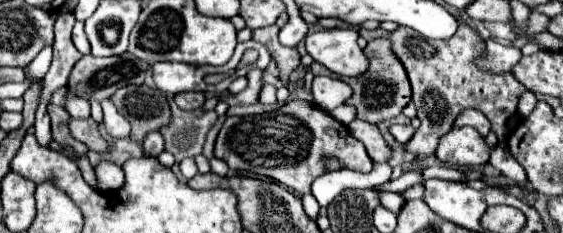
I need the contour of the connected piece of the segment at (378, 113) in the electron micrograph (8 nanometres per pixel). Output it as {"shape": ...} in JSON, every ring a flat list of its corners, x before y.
{"shape":[[388,38,370,40,364,48,364,54,370,62,368,70,356,78,342,78,346,84,352,86,352,96,346,102,356,108,356,112,358,112,356,116,360,120,366,120,370,124,378,124,382,120,392,120,412,100,412,88,410,88,410,80,406,76,406,70,402,68,402,62,394,56]]}

